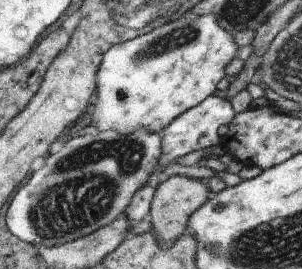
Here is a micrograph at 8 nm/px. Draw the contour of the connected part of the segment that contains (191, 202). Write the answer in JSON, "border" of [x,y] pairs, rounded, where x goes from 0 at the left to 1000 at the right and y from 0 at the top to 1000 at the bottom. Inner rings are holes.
{"border":[[[573,651],[533,662],[510,706],[483,814],[500,833],[497,870],[536,911],[560,911],[593,877],[616,866],[616,825],[629,796],[656,777],[692,736],[695,721],[672,673],[656,673],[606,651]]]}

